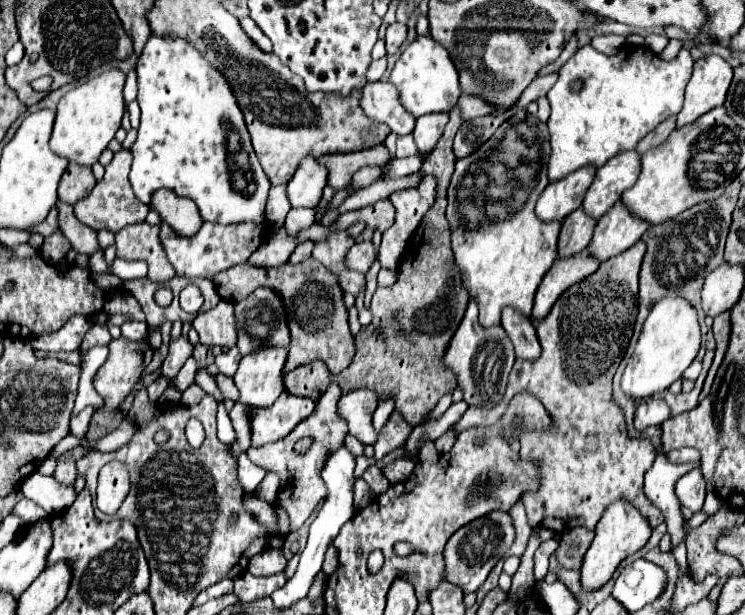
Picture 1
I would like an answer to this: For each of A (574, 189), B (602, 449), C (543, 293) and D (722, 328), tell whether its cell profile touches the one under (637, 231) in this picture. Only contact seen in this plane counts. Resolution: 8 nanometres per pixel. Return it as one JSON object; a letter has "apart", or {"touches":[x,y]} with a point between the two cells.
{"A":"apart","B":{"touches":[622,251]},"C":{"touches":[593,256]},"D":"apart"}

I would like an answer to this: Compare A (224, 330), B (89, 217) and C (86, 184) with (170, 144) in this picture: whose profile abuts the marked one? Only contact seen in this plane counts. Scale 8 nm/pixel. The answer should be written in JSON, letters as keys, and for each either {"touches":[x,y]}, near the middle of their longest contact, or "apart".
{"A":"apart","B":{"touches":[130,182]},"C":"apart"}

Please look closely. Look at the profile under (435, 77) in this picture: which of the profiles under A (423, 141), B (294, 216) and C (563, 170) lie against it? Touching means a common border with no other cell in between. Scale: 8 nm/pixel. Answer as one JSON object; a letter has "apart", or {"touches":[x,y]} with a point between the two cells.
{"A":{"touches":[432,113]},"B":"apart","C":"apart"}

